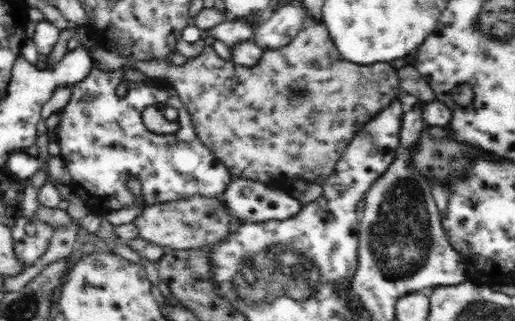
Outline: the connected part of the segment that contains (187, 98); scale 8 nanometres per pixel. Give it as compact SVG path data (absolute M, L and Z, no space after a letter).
M313 22L306 24L286 46L265 50L256 66L224 61L213 46L206 46L200 56L188 59L181 66L156 59L134 62L129 59L128 62L150 78L165 78L176 89L188 109L198 138L224 163L234 178L266 183L266 174L270 172L270 176L304 176L308 182L319 183L330 177L357 131L395 100L400 91L397 69L390 63L360 66L344 62L345 58L336 52L338 50L329 38L328 30L323 24Z

